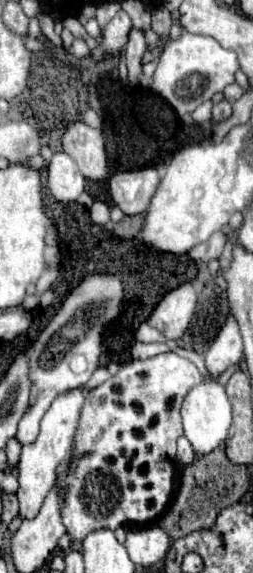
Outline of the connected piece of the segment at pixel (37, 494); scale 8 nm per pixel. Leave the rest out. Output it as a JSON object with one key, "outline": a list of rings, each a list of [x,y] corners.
{"outline":[[[77,387],[71,389],[67,393],[63,393],[61,397],[57,397],[51,405],[51,409],[45,413],[43,421],[41,421],[41,431],[37,435],[37,439],[29,445],[23,447],[21,451],[21,459],[17,463],[19,467],[19,491],[17,491],[17,499],[19,499],[19,513],[21,517],[35,517],[43,505],[45,495],[49,493],[49,489],[53,487],[55,479],[57,479],[57,467],[69,457],[73,443],[75,443],[75,433],[77,433],[77,425],[79,425],[79,415],[81,415],[81,407],[89,397],[89,389],[87,387]]]}

